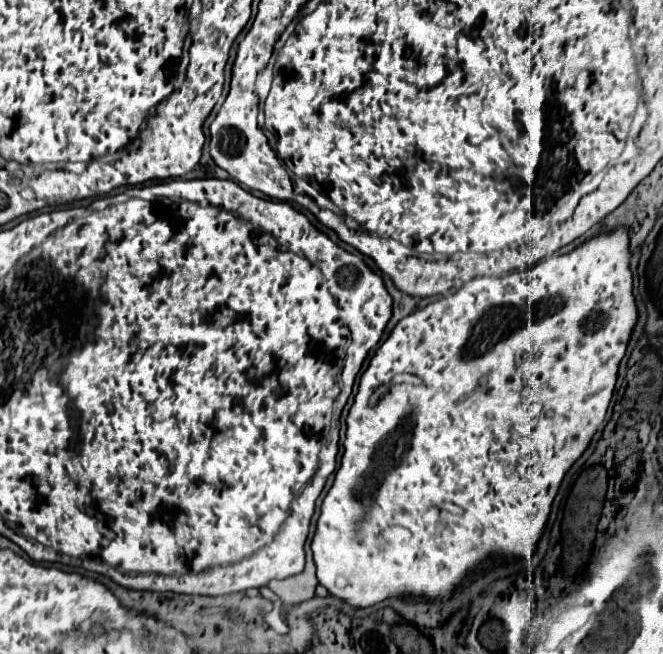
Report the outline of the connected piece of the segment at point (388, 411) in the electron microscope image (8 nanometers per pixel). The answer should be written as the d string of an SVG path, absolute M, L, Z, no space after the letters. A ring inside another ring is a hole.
M618 227L618 229L608 231L608 233L600 233L566 255L552 255L550 259L540 261L536 267L532 267L528 271L520 271L520 273L512 273L512 275L504 275L504 277L472 279L470 283L460 287L460 291L430 303L424 309L416 309L414 313L410 313L408 317L398 321L398 325L392 329L390 337L382 343L382 347L370 359L368 369L362 373L354 407L350 409L350 413L348 413L350 417L346 419L348 429L346 429L346 441L344 441L344 445L346 445L344 454L340 467L336 471L332 489L328 491L328 495L322 501L320 517L316 521L316 533L314 533L314 539L310 543L314 563L316 563L316 577L318 577L320 585L324 585L330 595L342 599L344 603L348 603L350 607L356 607L356 609L364 609L364 607L376 605L384 599L402 597L408 593L422 595L428 599L448 601L454 593L454 587L458 583L462 583L468 575L472 575L472 571L478 565L482 565L486 559L490 559L490 557L522 557L522 559L532 557L532 553L536 551L536 545L544 533L544 527L546 527L546 521L548 521L548 515L552 509L552 501L560 489L560 483L564 479L566 471L586 451L594 433L598 431L600 423L606 417L604 407L610 405L616 377L618 377L618 367L620 367L620 361L626 353L626 347L628 347L628 341L630 341L630 335L632 335L636 321L638 321L638 307L636 307L636 299L632 295L630 241L628 241L628 231L624 227ZM560 383L570 385L574 391L582 393L583 400L578 400L576 403L575 400L578 396L570 393L556 395L556 398L549 397L549 390L541 388L560 387Z

